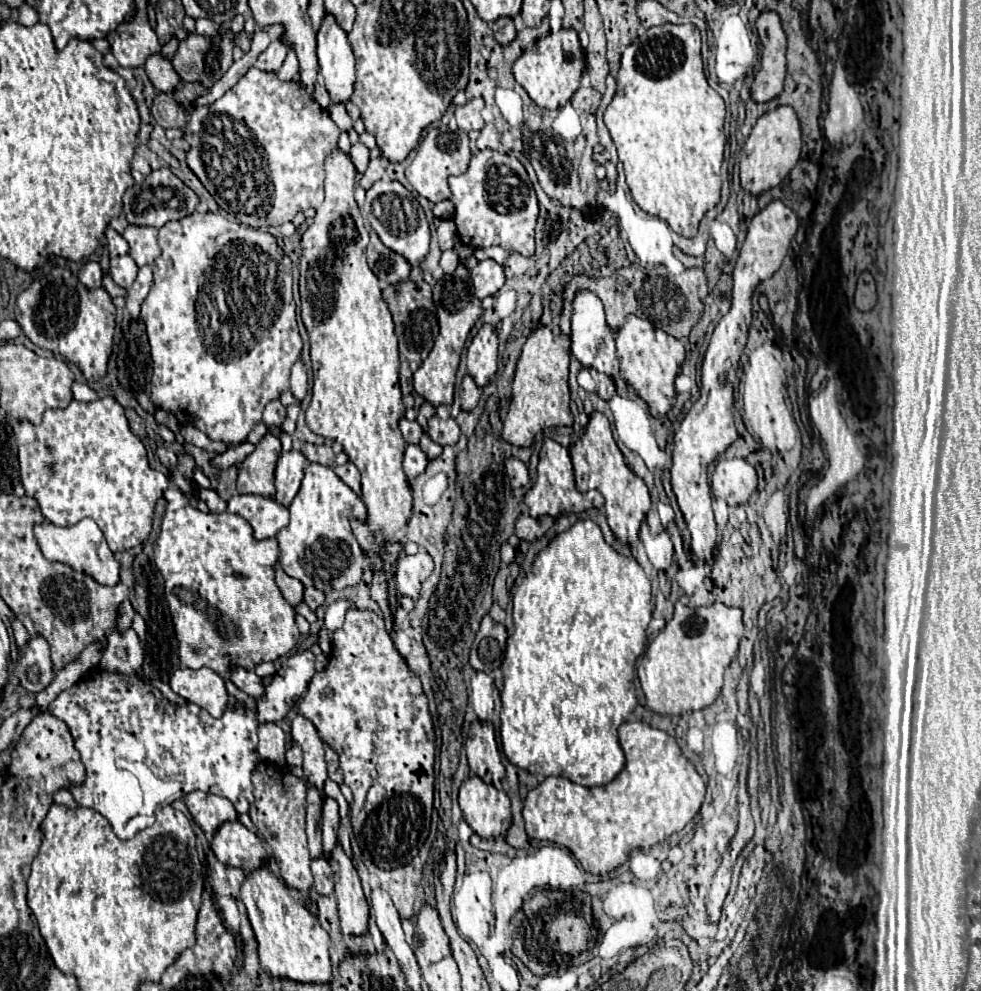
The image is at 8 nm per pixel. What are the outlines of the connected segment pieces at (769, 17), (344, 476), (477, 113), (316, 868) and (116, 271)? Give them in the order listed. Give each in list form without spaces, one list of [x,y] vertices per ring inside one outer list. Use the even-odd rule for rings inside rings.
[[[763,11],[757,19],[757,31],[761,39],[761,69],[753,81],[753,99],[763,103],[777,97],[783,91],[785,81],[785,49],[787,35],[781,19],[775,11]]]
[[[345,463],[345,465],[335,465],[333,471],[341,477],[343,483],[347,483],[357,495],[361,495],[361,483],[359,483],[359,471],[353,463]]]
[[[477,97],[477,99],[471,99],[467,101],[463,107],[457,107],[455,109],[455,119],[457,119],[457,125],[459,129],[463,129],[465,133],[471,131],[471,129],[483,129],[483,117],[481,117],[481,109],[483,109],[483,99]]]
[[[319,857],[311,861],[311,873],[315,877],[315,889],[321,895],[333,895],[333,871],[327,859]]]
[[[129,255],[111,259],[111,279],[113,279],[119,287],[129,289],[129,287],[133,285],[135,277],[137,277],[137,265],[135,265],[135,261],[133,261]]]

